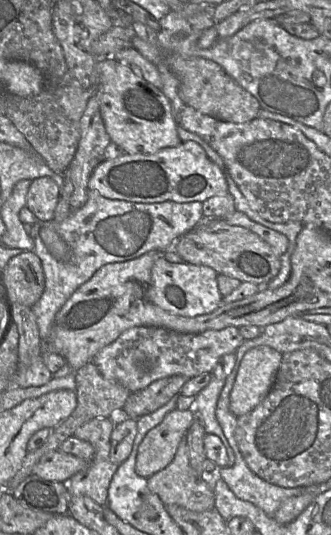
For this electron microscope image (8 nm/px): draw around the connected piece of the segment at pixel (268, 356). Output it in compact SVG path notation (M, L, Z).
M266 345L245 353L230 393L233 415L242 416L262 401L273 385L281 360L282 354Z

